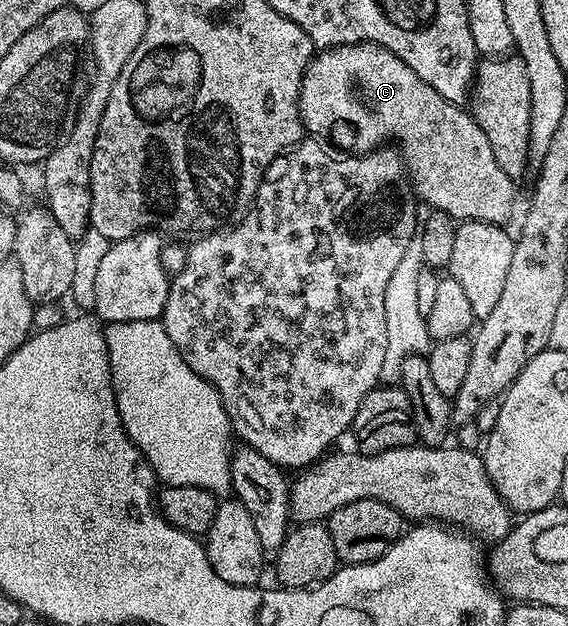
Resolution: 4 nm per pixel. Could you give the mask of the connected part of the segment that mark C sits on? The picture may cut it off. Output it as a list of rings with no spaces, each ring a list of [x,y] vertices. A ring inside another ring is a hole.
[[[362,41],[360,45],[334,45],[322,48],[314,56],[313,60],[309,62],[308,67],[305,68],[297,106],[301,108],[301,124],[304,132],[310,138],[322,143],[328,143],[334,150],[340,151],[342,154],[360,155],[372,153],[373,150],[382,148],[386,143],[401,141],[399,152],[405,161],[407,176],[412,184],[414,194],[424,204],[426,201],[427,204],[433,205],[429,207],[432,207],[434,210],[446,213],[448,217],[452,217],[458,222],[482,221],[483,223],[504,226],[506,223],[509,223],[505,221],[512,219],[513,200],[517,197],[516,191],[513,190],[513,185],[515,185],[514,178],[509,177],[507,171],[503,171],[503,167],[499,167],[499,162],[495,160],[495,151],[491,151],[491,143],[487,139],[487,135],[483,135],[483,127],[479,127],[479,123],[474,119],[472,112],[466,111],[460,105],[453,105],[447,99],[443,99],[443,95],[439,95],[439,91],[435,91],[435,87],[423,83],[423,79],[419,79],[419,75],[415,75],[415,71],[411,71],[411,67],[407,67],[407,63],[403,63],[403,59],[399,59],[381,45],[373,45],[369,41]]]

